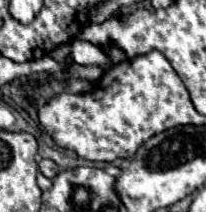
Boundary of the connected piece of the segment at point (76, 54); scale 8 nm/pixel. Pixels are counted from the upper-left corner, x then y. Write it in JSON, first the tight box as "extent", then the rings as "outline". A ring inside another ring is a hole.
{"extent":[71,39,111,70],"outline":[[[75,39],[71,43],[71,57],[77,64],[97,64],[103,70],[111,66],[109,60],[105,60],[105,50],[85,40]]]}

